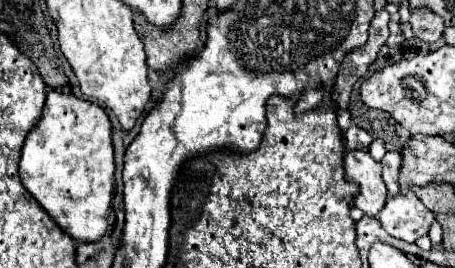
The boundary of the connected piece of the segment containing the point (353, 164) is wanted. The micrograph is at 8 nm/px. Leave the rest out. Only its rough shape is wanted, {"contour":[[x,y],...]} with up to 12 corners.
{"contour":[[347,151],[345,177],[361,187],[355,207],[375,217],[387,201],[381,163]]}

